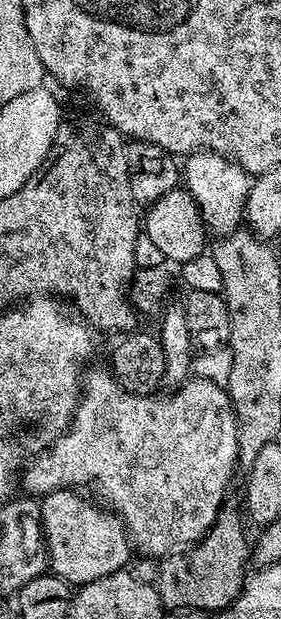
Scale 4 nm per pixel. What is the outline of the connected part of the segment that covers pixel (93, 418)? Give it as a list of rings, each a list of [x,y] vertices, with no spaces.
[[[108,368],[92,369],[84,374],[83,392],[73,424],[52,447],[25,466],[19,477],[20,488],[22,485],[25,488],[22,490],[29,495],[78,487],[93,489],[92,496],[104,508],[116,513],[125,525],[132,548],[149,557],[164,559],[196,545],[209,534],[209,528],[226,504],[233,472],[239,469],[237,416],[226,386],[194,376],[180,382],[177,393],[144,397],[124,389]]]

